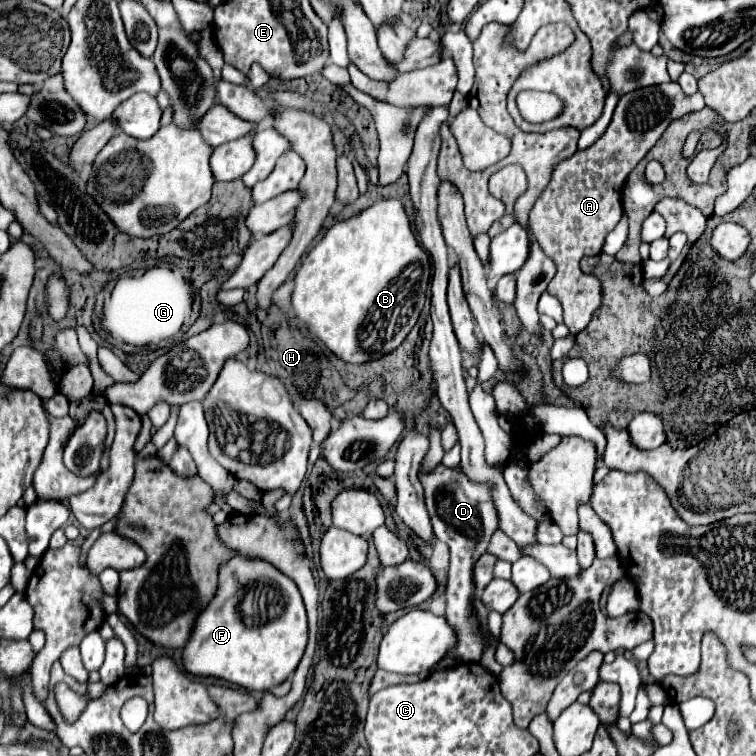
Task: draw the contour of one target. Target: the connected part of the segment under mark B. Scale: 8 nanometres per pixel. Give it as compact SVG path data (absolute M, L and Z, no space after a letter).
M382 199L358 215L332 225L306 255L296 273L292 307L300 321L348 363L366 363L394 351L416 325L430 281L430 259L414 237L410 217L400 199Z

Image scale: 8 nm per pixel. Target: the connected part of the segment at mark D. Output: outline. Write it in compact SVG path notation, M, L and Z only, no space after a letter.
M438 465L432 471L420 469L420 483L424 487L426 509L432 519L434 533L440 541L450 547L450 571L448 571L448 587L446 587L446 619L458 633L458 643L448 657L460 657L464 663L480 663L482 653L498 639L480 627L480 621L474 611L474 575L472 567L482 553L486 553L490 537L498 529L496 505L492 503L492 487L488 483L472 483L464 471L458 467Z

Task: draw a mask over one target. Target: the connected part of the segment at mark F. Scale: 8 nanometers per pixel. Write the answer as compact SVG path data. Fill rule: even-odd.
M236 555L234 559L228 561L228 565L224 565L220 569L220 589L218 589L216 597L212 599L212 603L196 619L192 639L184 647L184 669L192 675L206 675L206 677L224 679L224 681L234 683L234 685L248 689L248 691L266 691L266 689L270 689L290 677L290 673L296 669L296 665L300 663L300 659L304 655L306 641L308 641L306 611L304 611L304 603L302 603L301 594L298 593L294 581L288 579L286 575L282 575L269 563L250 561L242 555ZM255 584L268 584L269 587L279 590L286 599L286 607L284 607L284 615L280 615L279 618L272 619L256 629L248 629L240 619L240 599L244 599L245 594Z

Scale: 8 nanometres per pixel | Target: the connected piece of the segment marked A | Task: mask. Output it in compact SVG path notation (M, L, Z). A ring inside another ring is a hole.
M674 81L622 95L600 143L558 163L548 187L540 193L540 199L536 199L532 213L528 213L532 235L558 267L548 285L548 293L560 301L564 324L574 336L590 323L590 317L596 307L600 307L602 299L600 279L596 275L586 275L580 269L580 261L582 257L596 257L602 253L606 235L623 215L621 197L626 177L674 119L692 113L692 97L694 95L686 95Z

